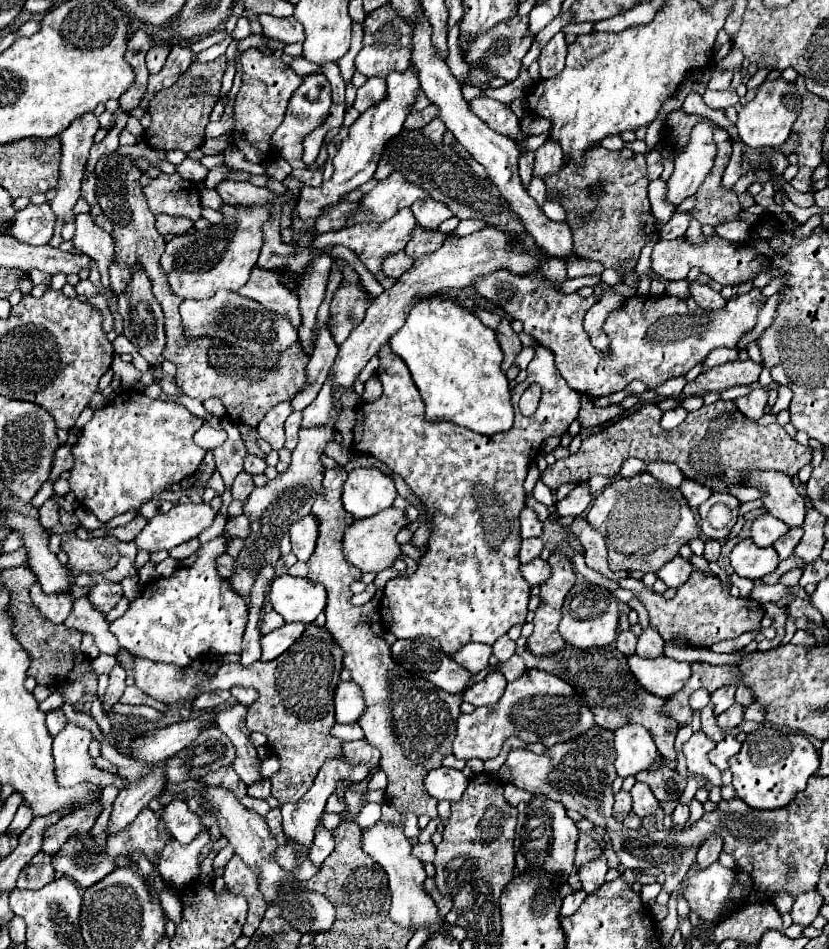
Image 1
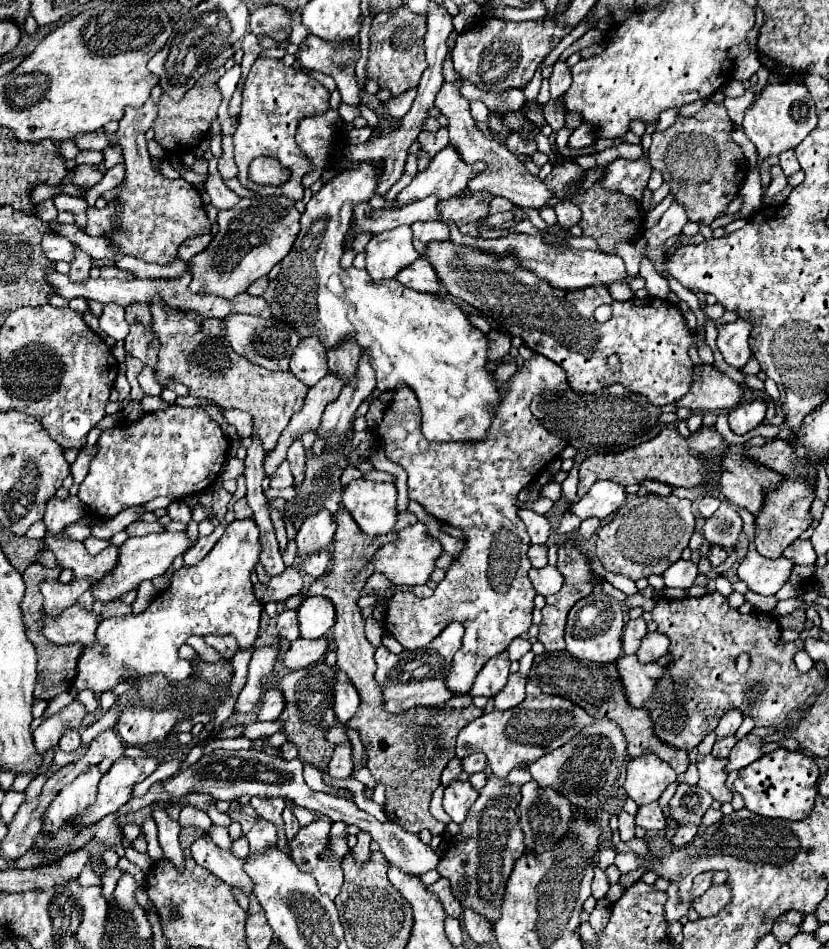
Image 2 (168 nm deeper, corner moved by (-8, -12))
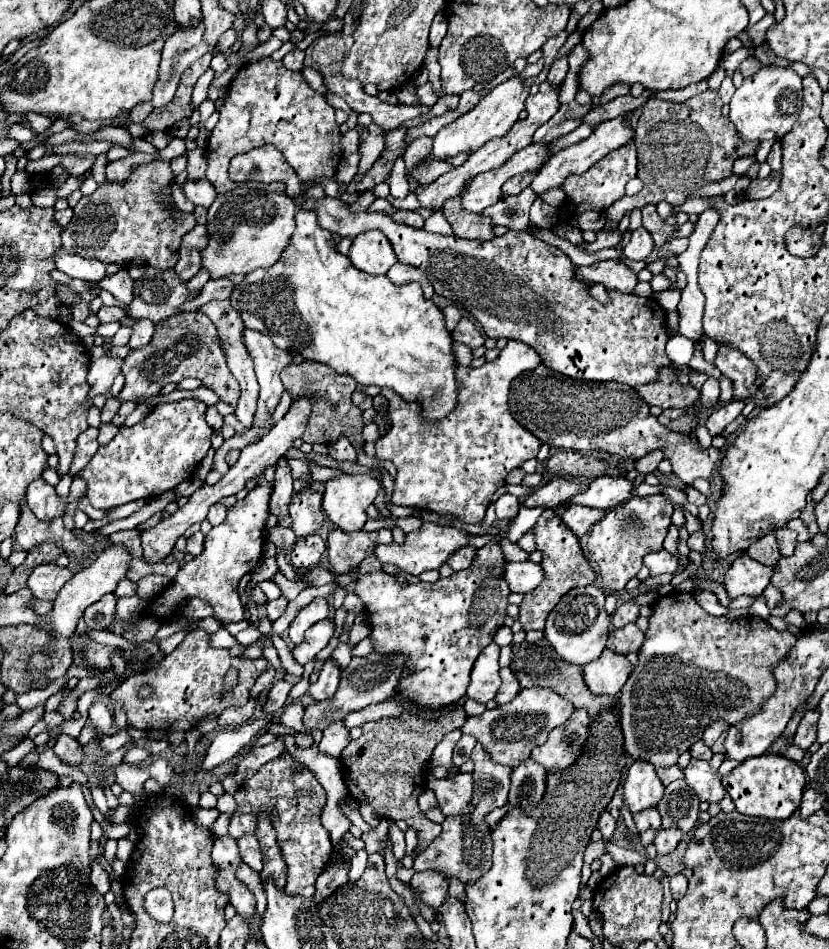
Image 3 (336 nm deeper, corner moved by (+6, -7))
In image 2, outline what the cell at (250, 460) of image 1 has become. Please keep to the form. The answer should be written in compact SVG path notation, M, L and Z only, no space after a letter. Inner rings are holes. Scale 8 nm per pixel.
M233 457L233 459L229 459L225 463L225 467L223 467L223 471L221 471L219 477L225 481L225 479L237 479L241 475L245 475L245 463L241 459Z

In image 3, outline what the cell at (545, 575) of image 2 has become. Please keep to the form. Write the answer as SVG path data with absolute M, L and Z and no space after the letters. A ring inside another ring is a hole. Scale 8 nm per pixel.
M521 562L521 564L505 564L505 580L511 592L527 594L529 590L537 588L543 580L543 570L535 562Z

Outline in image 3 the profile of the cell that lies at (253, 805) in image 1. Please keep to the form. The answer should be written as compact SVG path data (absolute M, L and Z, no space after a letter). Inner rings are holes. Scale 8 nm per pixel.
M239 838L237 840L239 844L239 854L241 854L241 860L253 868L255 872L261 872L263 868L263 862L261 862L261 848L259 848L259 842L257 838Z

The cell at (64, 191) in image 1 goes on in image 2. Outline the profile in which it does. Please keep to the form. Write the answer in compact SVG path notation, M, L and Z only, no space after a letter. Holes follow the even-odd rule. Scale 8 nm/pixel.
M73 245L73 261L69 275L73 281L83 281L89 277L89 267L91 267L91 255L85 253L79 245Z

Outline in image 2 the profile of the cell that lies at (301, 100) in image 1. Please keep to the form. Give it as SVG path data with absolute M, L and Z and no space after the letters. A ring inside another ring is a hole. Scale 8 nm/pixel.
M327 109L325 113L311 115L299 121L295 143L299 145L299 149L303 149L303 153L307 155L307 159L311 159L313 165L313 169L303 175L303 187L311 187L315 181L319 181L323 169L333 155L333 141L339 131L339 125L341 119L335 109Z

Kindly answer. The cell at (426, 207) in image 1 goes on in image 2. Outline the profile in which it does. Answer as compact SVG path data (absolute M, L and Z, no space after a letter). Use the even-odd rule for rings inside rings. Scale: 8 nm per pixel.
M471 193L467 199L451 197L447 201L441 201L439 207L439 221L443 223L455 223L457 227L467 225L471 221L485 219L489 215L487 205L493 199L493 195L483 195L483 193Z

